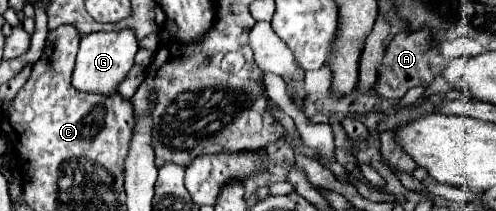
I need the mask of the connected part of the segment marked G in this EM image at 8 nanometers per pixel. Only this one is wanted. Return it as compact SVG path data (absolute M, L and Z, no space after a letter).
M130 29L84 35L78 57L76 57L74 77L72 77L74 87L78 91L86 91L86 93L104 93L104 95L116 93L120 81L126 77L126 73L134 65L136 51L138 51L138 41L136 41L134 31L130 31Z

